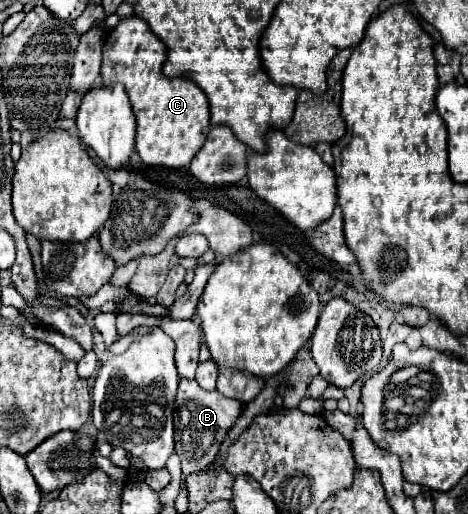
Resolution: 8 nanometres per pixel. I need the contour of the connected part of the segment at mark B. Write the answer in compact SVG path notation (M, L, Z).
M179 380L179 392L175 400L175 452L183 464L183 478L189 472L199 468L207 468L213 462L223 438L231 430L231 426L241 416L243 404L239 400L227 398L221 392L203 390L195 380Z

